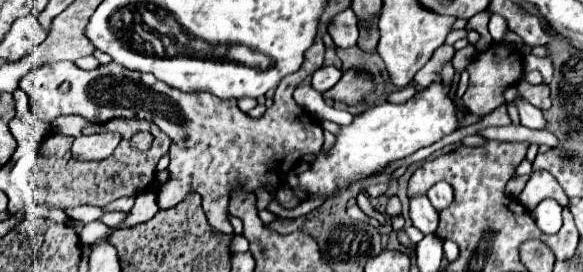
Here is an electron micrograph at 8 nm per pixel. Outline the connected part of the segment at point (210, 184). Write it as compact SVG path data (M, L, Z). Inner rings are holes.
M116 61L108 65L100 65L94 71L84 71L74 67L74 63L48 63L44 67L32 69L20 79L18 85L26 95L30 103L30 111L40 117L42 121L52 121L60 115L80 115L86 121L94 123L106 123L114 117L138 117L138 119L150 119L154 121L170 139L170 165L168 165L168 181L158 187L156 203L160 209L170 209L178 205L190 191L196 191L202 197L202 209L208 217L208 225L214 233L228 233L232 235L232 225L228 221L228 195L234 185L244 185L246 191L254 191L256 187L266 187L272 183L274 187L284 185L284 173L288 173L300 155L318 153L324 137L320 125L312 125L310 113L296 105L292 93L298 87L298 71L284 77L280 85L276 87L274 103L272 107L258 119L250 119L246 113L242 113L234 99L216 99L212 93L184 93L170 87L160 87L160 81L150 73L138 73L130 71ZM68 81L70 89L66 93L60 91L60 85Z

